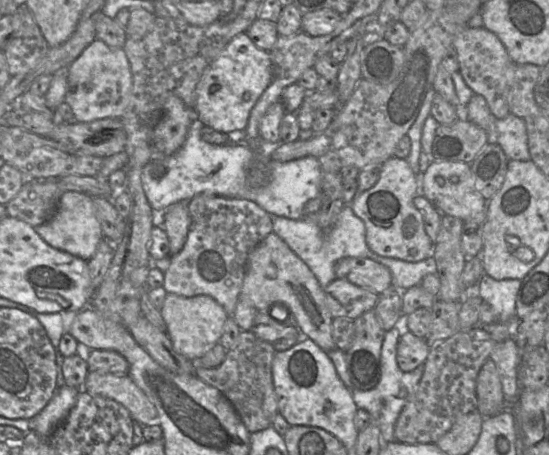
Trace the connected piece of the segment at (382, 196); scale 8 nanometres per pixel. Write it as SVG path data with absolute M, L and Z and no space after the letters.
M392 157L381 165L377 183L353 199L352 210L364 222L366 243L374 253L408 262L434 256L434 243L425 231L421 212L413 203L417 191L417 176L407 160Z

